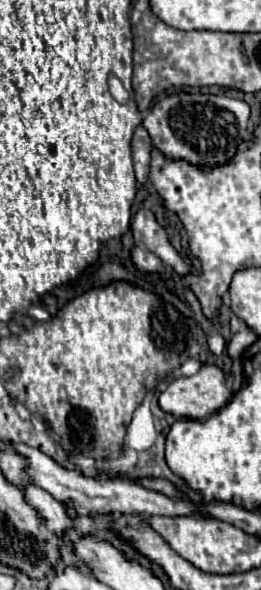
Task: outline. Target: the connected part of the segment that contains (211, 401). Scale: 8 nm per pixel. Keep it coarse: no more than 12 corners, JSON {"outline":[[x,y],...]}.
{"outline":[[218,366],[176,378],[160,394],[164,412],[204,420],[232,390]]}

